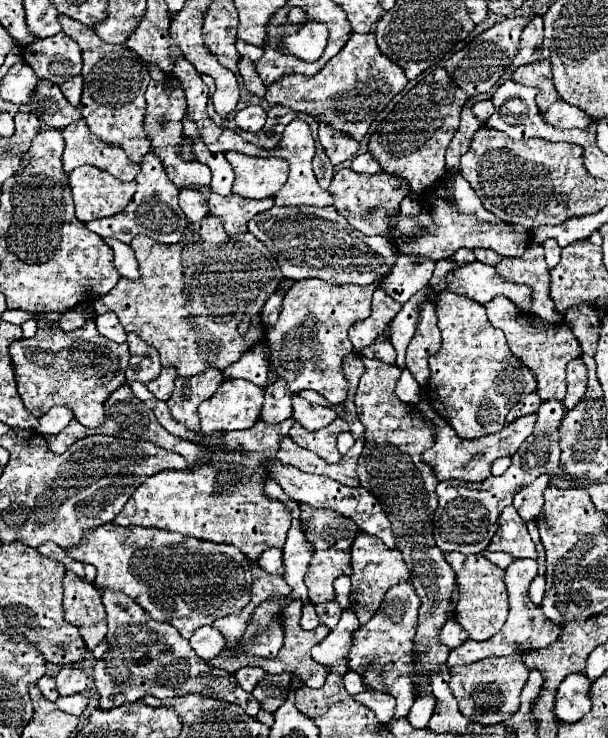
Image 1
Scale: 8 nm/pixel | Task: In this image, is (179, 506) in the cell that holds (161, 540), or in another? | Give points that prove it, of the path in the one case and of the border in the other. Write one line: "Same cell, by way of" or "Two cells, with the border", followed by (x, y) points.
Two cells, with the border (112, 522), (114, 525), (119, 525), (122, 527), (136, 526), (143, 528), (163, 529), (164, 531), (181, 533), (186, 537), (221, 544)

